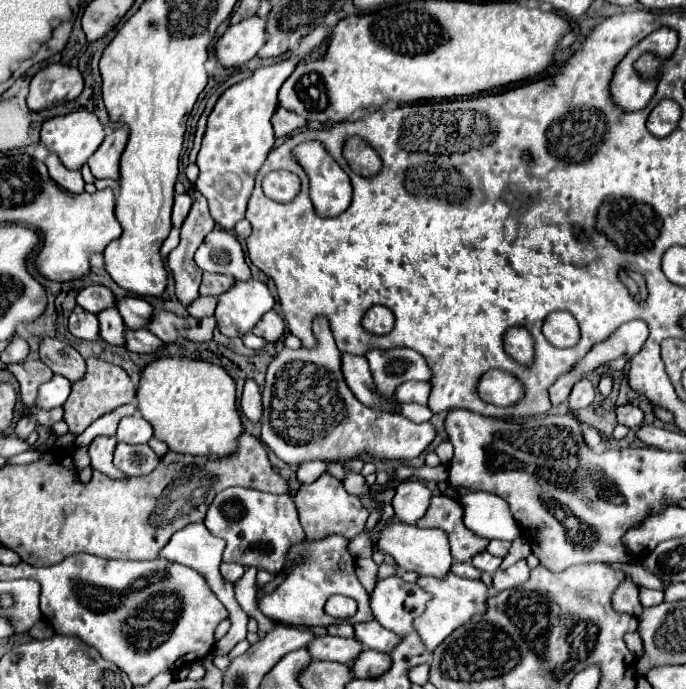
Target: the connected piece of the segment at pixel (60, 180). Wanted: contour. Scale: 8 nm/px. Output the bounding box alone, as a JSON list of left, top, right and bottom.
[44,154,84,194]

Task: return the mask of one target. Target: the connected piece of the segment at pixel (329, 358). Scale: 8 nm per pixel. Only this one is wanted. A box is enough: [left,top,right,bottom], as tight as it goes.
[262,316,436,466]

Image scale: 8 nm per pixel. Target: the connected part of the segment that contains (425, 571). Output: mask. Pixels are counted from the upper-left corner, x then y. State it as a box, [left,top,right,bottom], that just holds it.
[378,522,452,578]

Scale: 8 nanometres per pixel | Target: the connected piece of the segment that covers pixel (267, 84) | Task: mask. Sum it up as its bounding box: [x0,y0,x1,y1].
[196,58,298,230]

